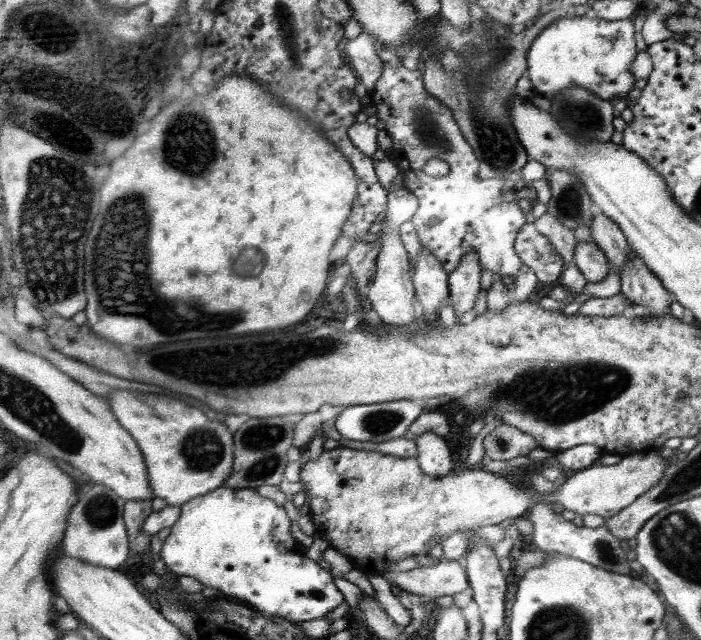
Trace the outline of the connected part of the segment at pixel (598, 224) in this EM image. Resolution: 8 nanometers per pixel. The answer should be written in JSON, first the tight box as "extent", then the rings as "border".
{"extent":[590,213,633,271],"border":[[[595,213],[590,224],[592,238],[600,250],[604,251],[611,266],[619,271],[623,264],[633,256],[631,248],[627,244],[626,236],[620,231],[620,227],[606,215]]]}

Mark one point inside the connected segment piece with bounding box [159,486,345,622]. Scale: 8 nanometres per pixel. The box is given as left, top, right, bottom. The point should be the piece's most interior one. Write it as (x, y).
(232, 539)

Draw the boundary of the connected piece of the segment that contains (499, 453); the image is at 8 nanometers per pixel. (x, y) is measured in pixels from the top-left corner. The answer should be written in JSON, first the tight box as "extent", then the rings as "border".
{"extent":[482,425,537,460],"border":[[[500,425],[482,443],[482,456],[492,460],[510,460],[537,448],[532,436],[508,425]]]}

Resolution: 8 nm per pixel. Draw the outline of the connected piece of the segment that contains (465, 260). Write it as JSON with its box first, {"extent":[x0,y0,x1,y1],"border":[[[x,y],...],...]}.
{"extent":[448,250,481,321],"border":[[[469,250],[460,261],[458,268],[448,275],[450,302],[454,307],[457,321],[463,314],[475,307],[481,290],[481,264],[476,250]]]}

